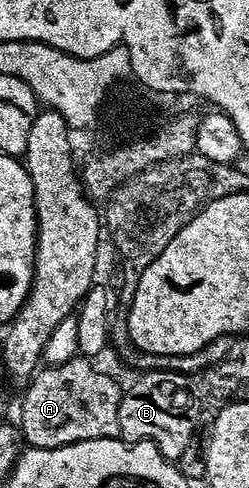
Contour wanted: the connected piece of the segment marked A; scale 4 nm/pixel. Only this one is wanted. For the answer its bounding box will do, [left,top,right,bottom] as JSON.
[19,356,123,450]

